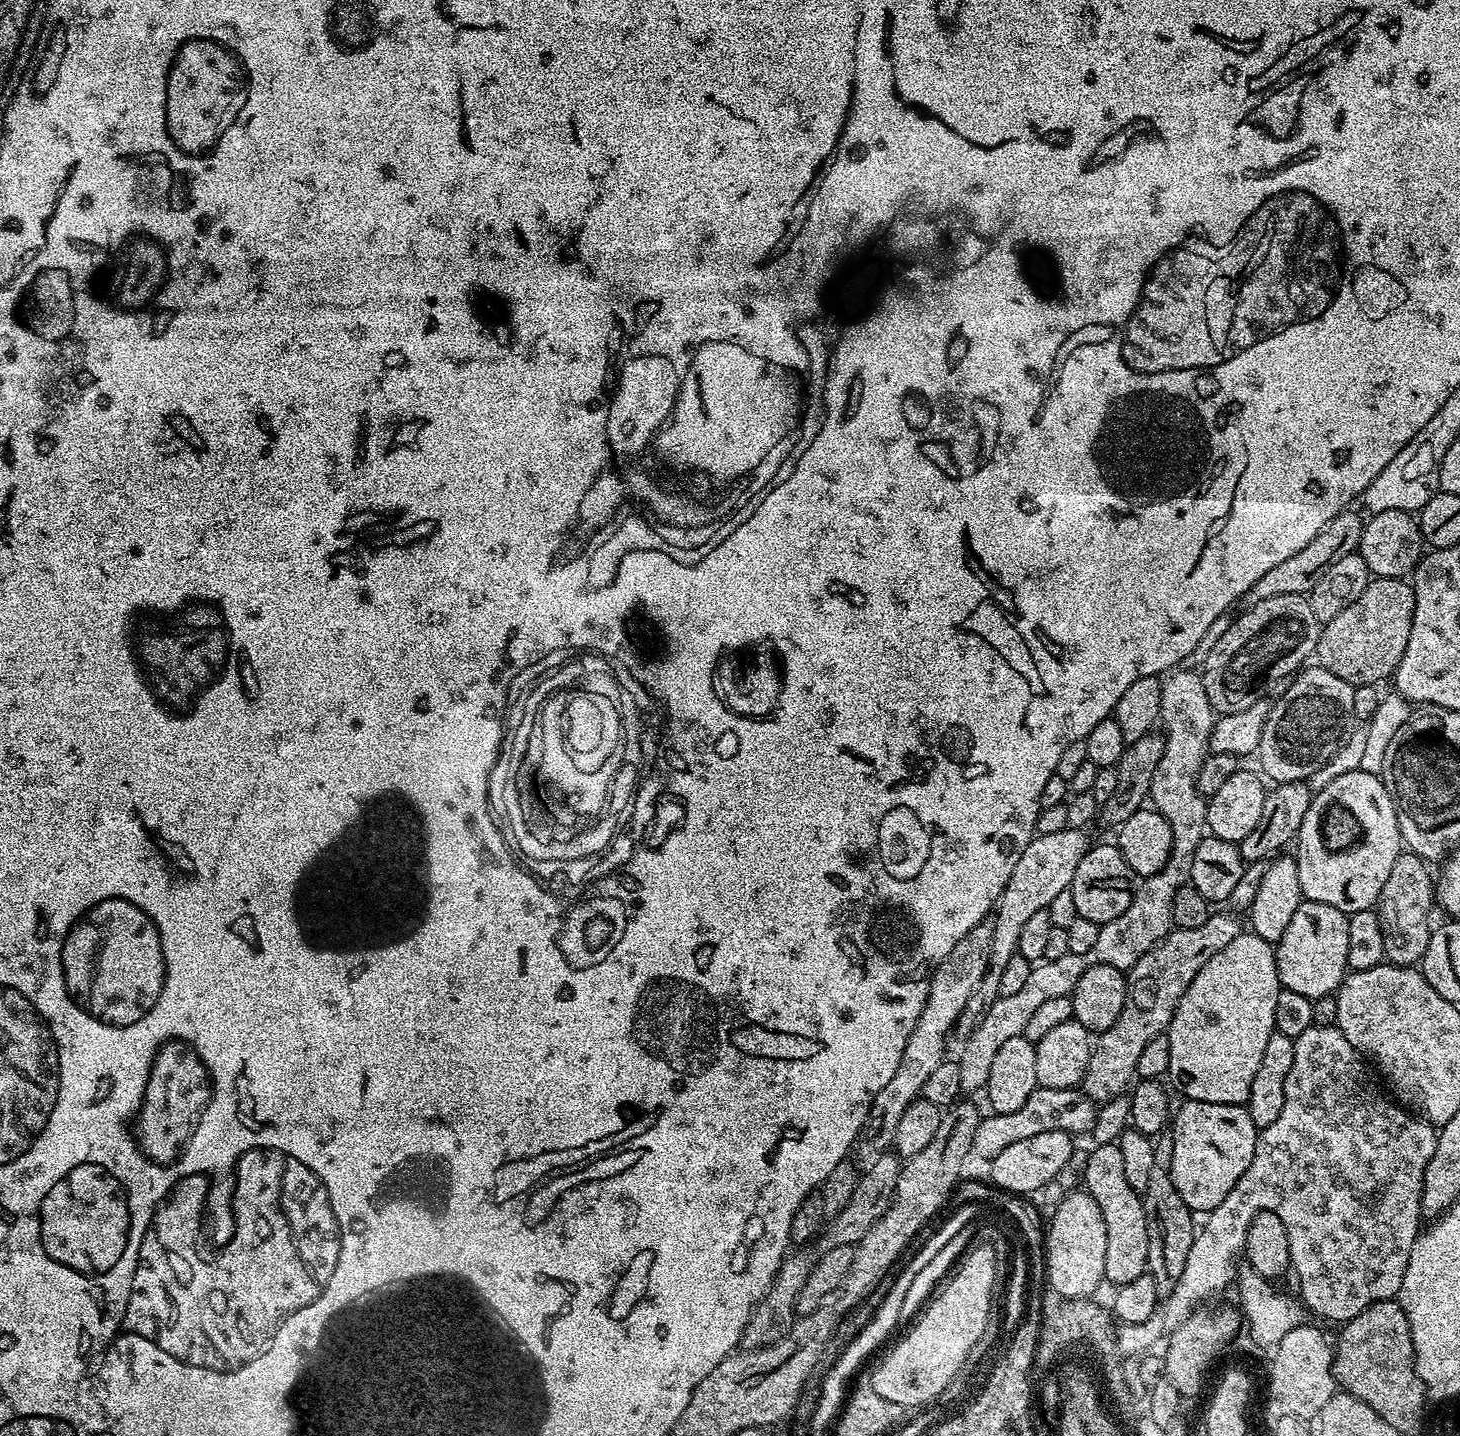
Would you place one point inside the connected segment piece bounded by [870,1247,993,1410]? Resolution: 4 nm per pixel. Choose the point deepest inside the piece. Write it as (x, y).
(919, 1364)

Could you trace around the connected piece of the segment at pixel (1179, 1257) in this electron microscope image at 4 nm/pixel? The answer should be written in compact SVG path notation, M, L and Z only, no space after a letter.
M1161 1134L1154 1140L1154 1163L1150 1165L1150 1179L1142 1194L1146 1222L1148 1223L1148 1267L1154 1278L1161 1297L1172 1293L1182 1278L1182 1269L1186 1266L1186 1254L1190 1254L1192 1240L1198 1231L1192 1225L1194 1213L1182 1202L1182 1194L1174 1186L1172 1163L1174 1162L1174 1138L1170 1134Z

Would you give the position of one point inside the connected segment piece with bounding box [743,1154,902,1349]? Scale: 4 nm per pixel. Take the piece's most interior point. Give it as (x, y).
(875, 1193)

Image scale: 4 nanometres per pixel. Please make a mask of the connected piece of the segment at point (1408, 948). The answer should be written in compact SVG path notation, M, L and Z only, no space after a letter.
M1401 851L1390 869L1390 878L1386 878L1386 886L1382 886L1374 911L1382 922L1382 940L1386 942L1384 958L1387 963L1416 966L1426 954L1434 927L1434 876L1428 873L1428 868L1429 865L1413 852Z

